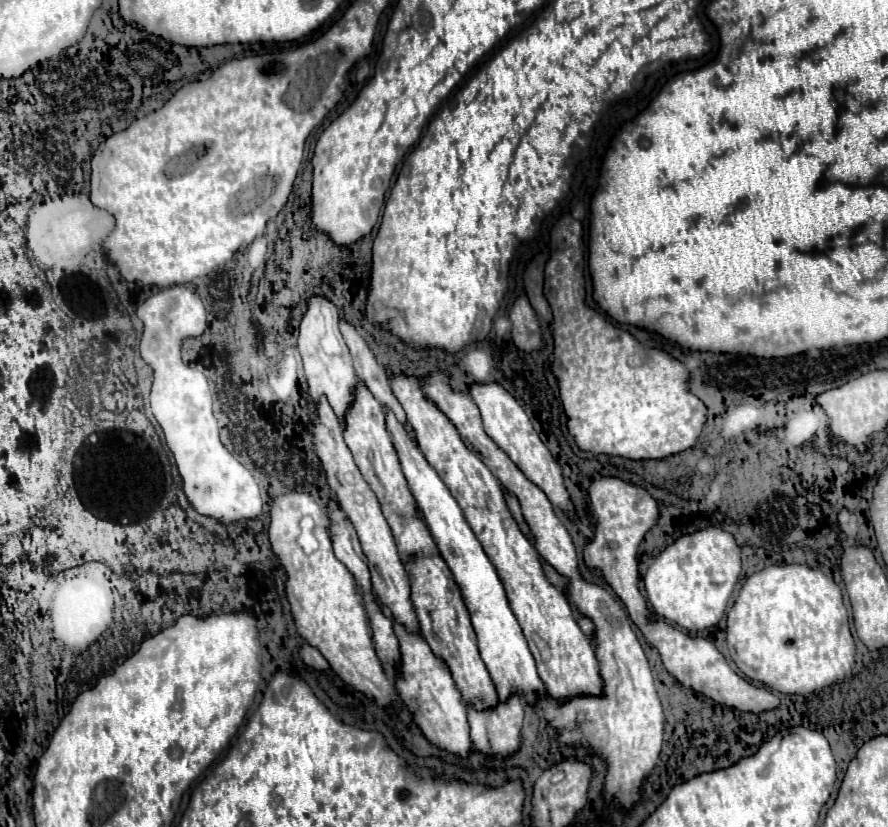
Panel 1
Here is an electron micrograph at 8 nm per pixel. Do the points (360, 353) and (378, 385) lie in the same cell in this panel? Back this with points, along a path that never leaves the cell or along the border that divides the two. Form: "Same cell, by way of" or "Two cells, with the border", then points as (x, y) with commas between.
Same cell, by way of (375, 385)

